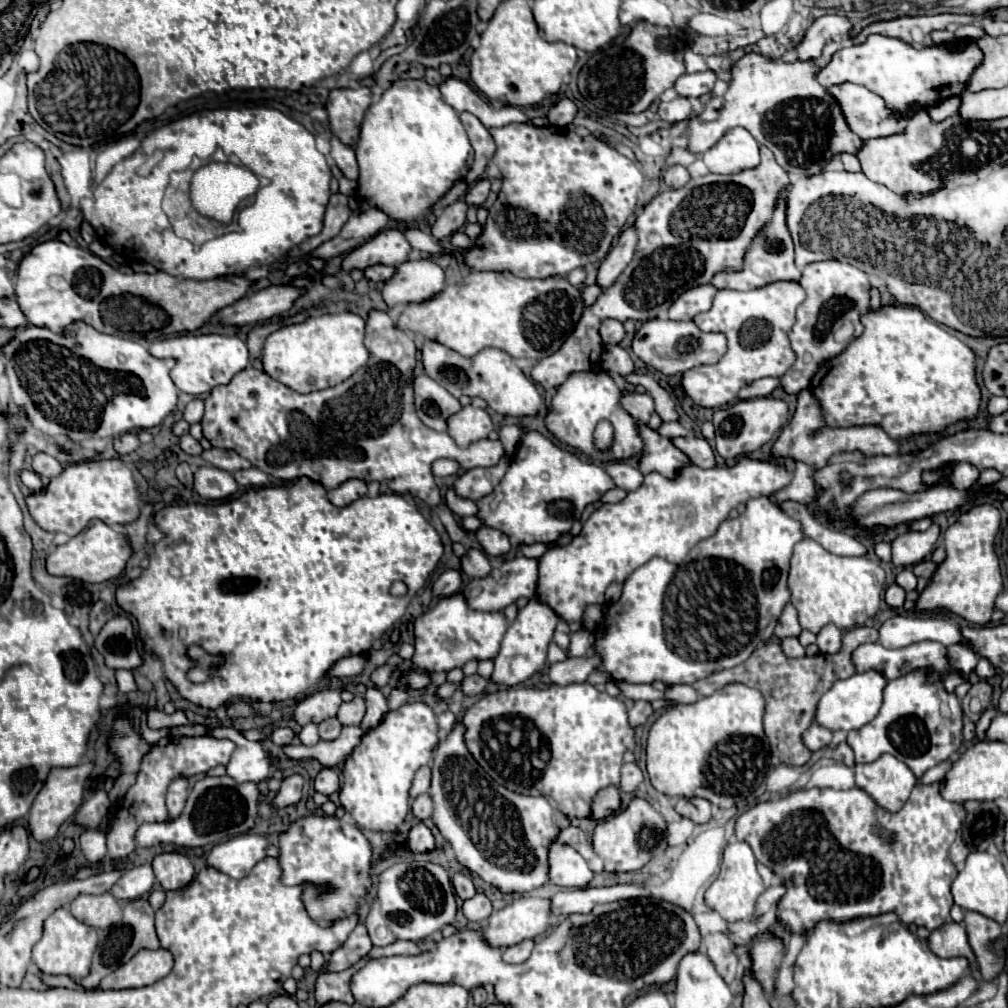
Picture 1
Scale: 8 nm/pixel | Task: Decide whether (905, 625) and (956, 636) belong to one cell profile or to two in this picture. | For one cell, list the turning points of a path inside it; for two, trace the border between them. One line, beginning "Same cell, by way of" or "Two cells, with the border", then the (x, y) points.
Same cell, by way of (931, 625)

